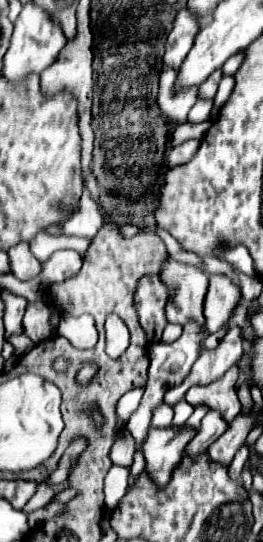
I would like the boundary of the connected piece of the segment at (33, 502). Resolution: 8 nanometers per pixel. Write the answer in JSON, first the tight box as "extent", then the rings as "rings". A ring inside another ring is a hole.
{"extent":[22,482,68,514],"rings":[[[64,482],[64,484],[58,484],[58,486],[46,486],[46,484],[38,484],[38,490],[36,490],[36,494],[26,502],[26,506],[22,508],[26,514],[30,514],[30,512],[34,512],[34,510],[38,510],[38,508],[44,508],[50,500],[52,500],[52,496],[54,494],[58,494],[60,490],[66,490],[68,488],[68,482]]]}

